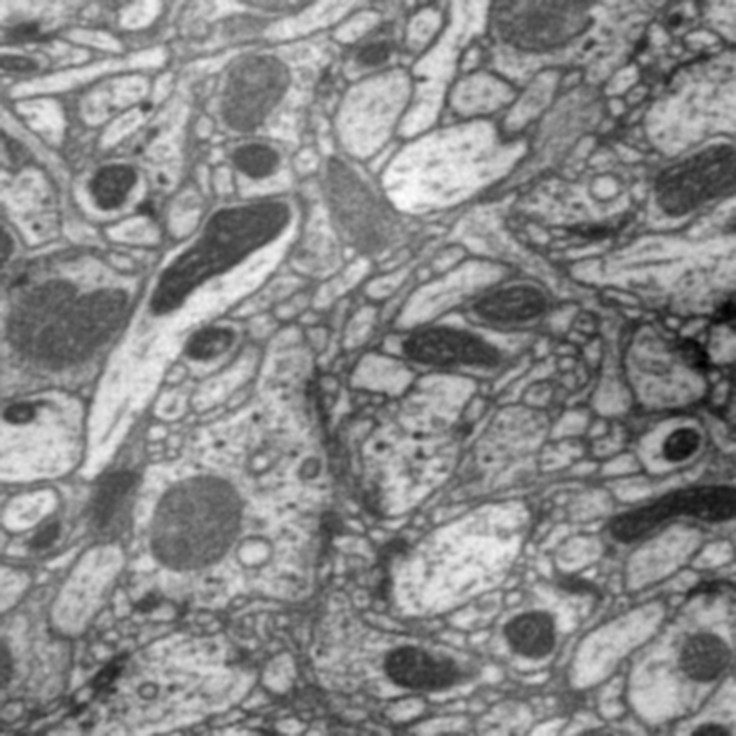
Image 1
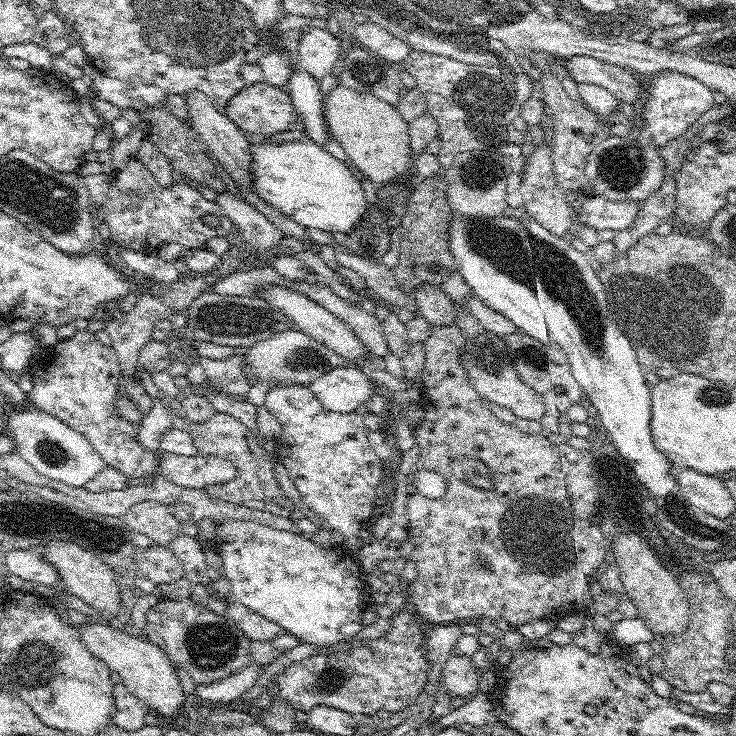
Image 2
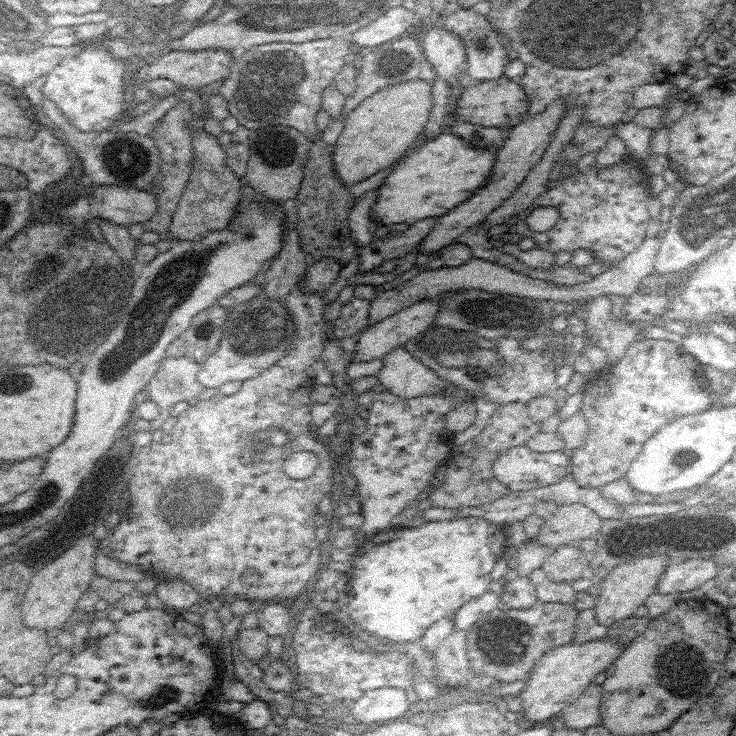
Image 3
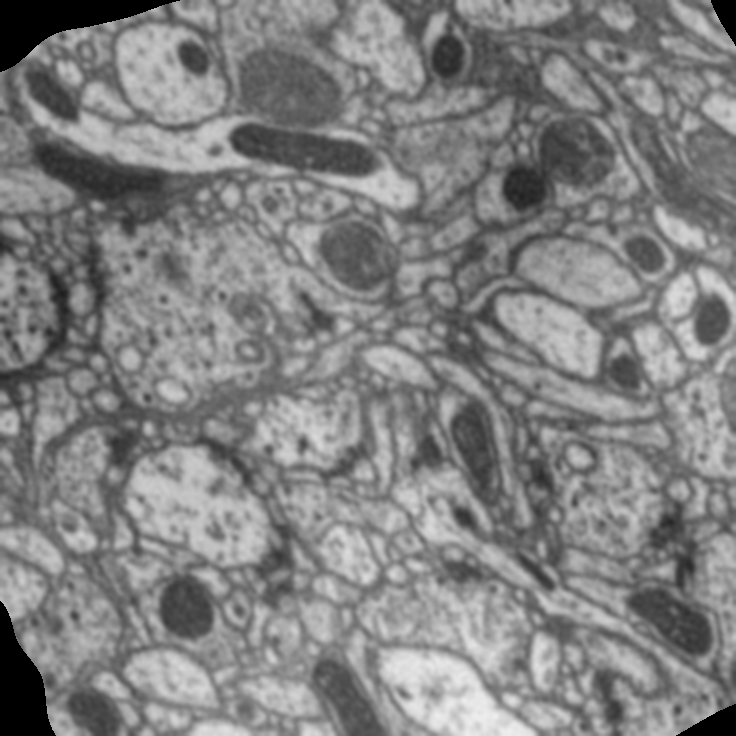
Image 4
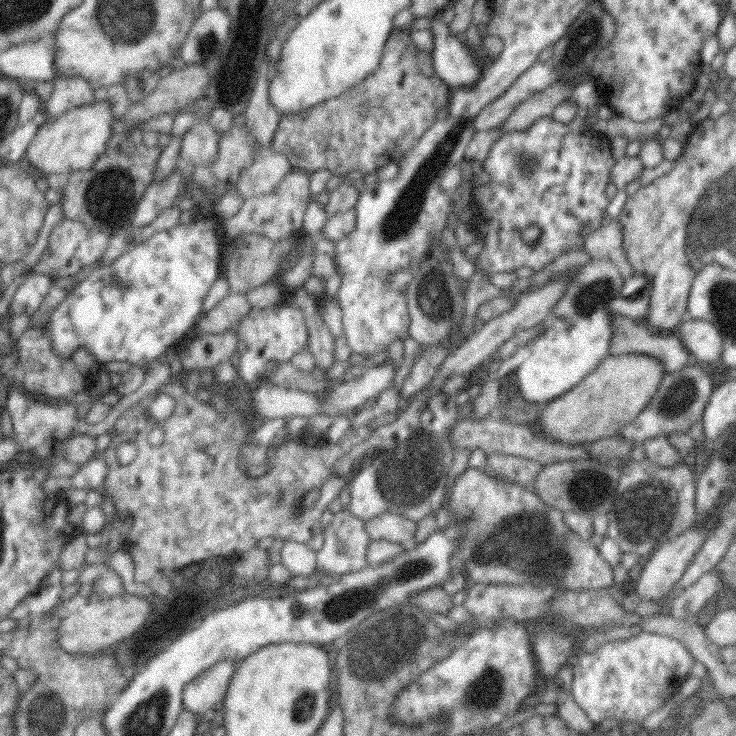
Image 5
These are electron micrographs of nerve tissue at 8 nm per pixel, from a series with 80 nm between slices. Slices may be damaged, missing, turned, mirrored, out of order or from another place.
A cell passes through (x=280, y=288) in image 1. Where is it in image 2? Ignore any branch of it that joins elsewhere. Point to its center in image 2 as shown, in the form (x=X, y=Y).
(x=493, y=322)

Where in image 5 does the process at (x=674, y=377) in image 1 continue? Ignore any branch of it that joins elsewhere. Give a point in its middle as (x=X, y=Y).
(x=380, y=121)

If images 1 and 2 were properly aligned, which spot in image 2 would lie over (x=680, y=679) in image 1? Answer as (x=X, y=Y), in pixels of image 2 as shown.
(x=58, y=694)

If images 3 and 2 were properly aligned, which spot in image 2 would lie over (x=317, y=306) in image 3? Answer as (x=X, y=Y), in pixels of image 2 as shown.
(x=426, y=325)

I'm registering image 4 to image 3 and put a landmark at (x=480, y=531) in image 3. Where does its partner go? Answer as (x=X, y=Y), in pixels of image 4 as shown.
(x=273, y=542)

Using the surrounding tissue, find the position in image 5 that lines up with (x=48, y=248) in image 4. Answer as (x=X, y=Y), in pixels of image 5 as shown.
(x=77, y=581)

